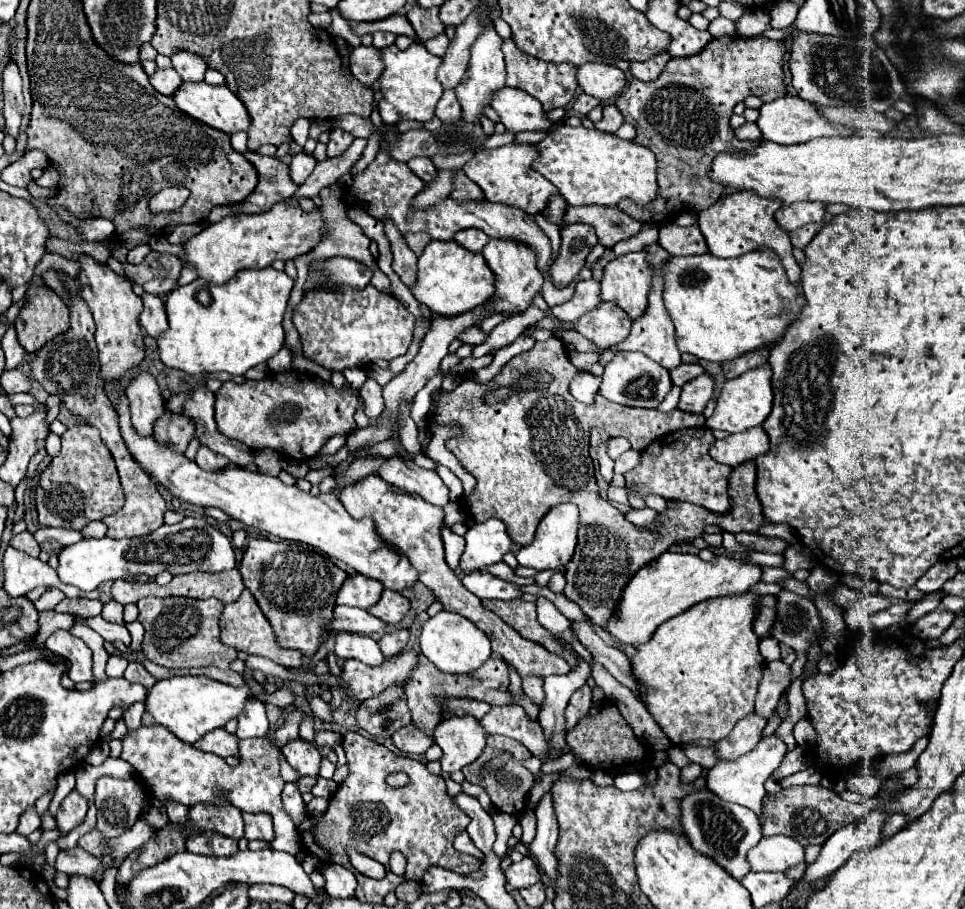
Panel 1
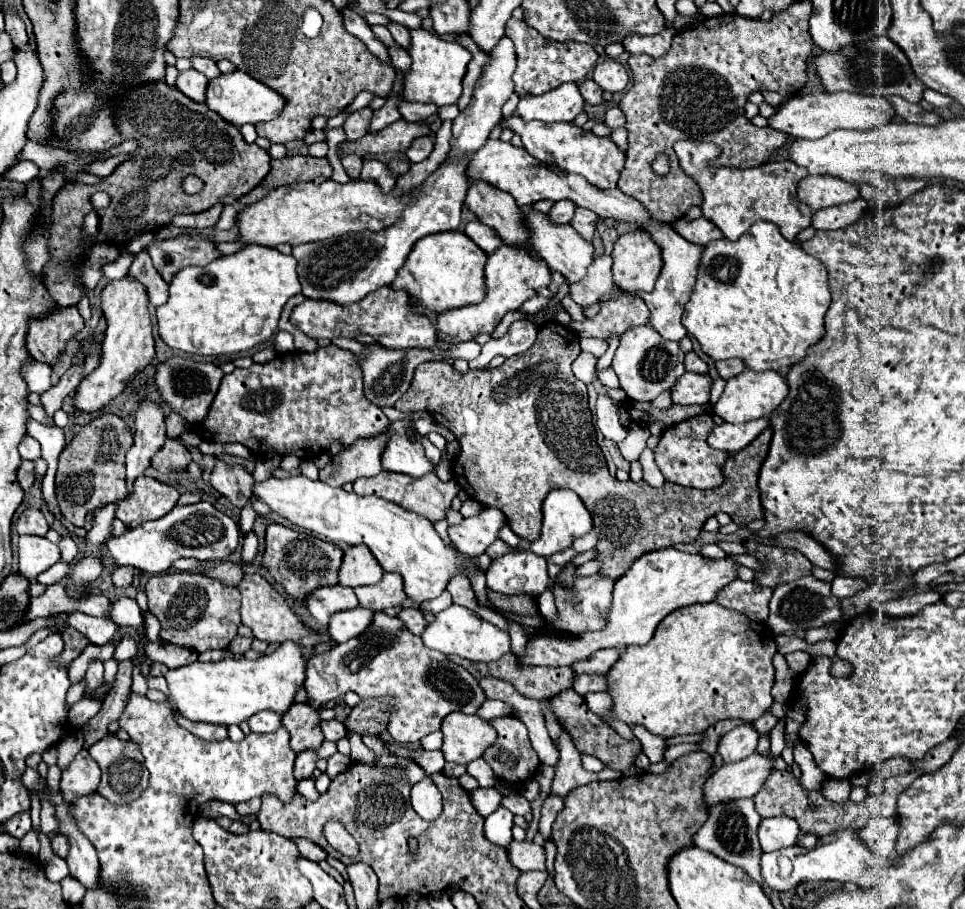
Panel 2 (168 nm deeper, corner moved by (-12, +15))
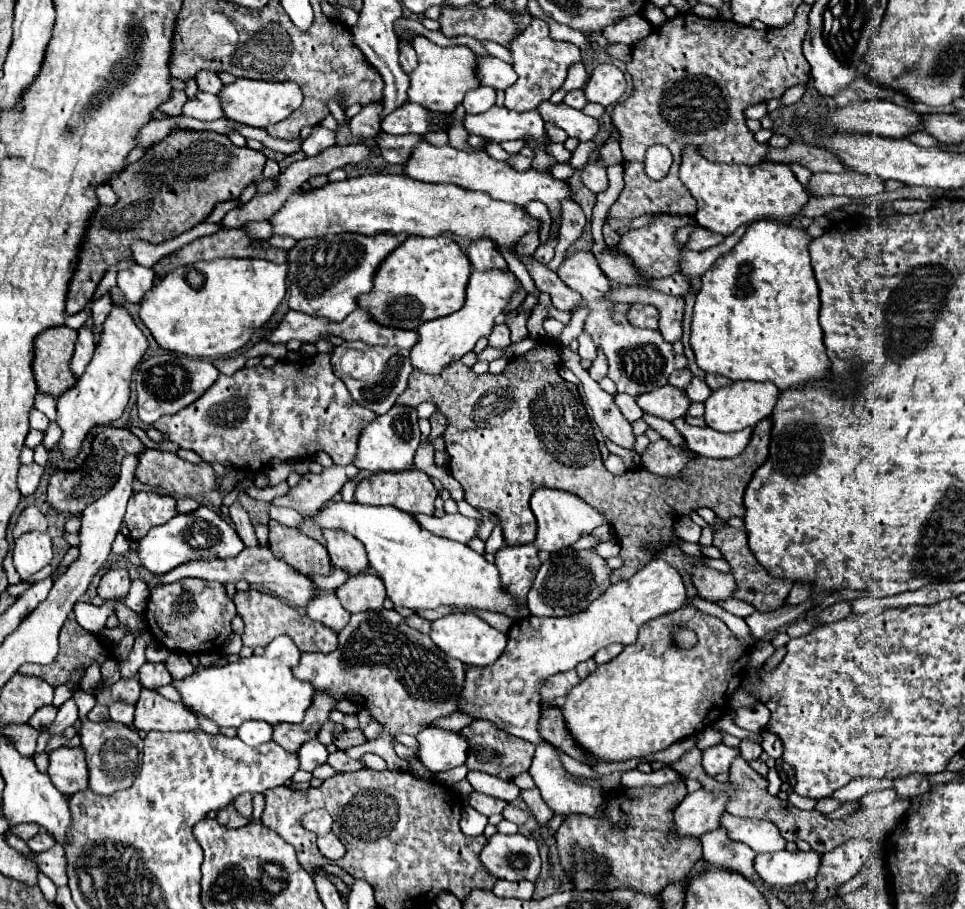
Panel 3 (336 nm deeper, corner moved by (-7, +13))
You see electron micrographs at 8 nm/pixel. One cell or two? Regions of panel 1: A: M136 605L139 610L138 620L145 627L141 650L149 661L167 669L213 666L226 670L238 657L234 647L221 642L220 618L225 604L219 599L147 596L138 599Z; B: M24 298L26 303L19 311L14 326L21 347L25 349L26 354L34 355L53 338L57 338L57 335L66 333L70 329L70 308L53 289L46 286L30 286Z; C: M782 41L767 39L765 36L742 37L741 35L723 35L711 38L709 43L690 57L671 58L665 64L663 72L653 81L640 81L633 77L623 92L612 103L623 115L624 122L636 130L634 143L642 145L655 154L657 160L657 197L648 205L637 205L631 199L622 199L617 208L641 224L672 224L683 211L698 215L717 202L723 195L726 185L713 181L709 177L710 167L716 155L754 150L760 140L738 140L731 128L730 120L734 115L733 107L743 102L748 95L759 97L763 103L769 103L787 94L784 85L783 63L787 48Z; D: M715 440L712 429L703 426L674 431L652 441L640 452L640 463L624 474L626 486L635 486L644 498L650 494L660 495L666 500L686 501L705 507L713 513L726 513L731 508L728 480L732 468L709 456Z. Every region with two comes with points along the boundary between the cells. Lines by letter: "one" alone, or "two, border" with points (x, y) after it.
A: one
B: one
C: one
D: one

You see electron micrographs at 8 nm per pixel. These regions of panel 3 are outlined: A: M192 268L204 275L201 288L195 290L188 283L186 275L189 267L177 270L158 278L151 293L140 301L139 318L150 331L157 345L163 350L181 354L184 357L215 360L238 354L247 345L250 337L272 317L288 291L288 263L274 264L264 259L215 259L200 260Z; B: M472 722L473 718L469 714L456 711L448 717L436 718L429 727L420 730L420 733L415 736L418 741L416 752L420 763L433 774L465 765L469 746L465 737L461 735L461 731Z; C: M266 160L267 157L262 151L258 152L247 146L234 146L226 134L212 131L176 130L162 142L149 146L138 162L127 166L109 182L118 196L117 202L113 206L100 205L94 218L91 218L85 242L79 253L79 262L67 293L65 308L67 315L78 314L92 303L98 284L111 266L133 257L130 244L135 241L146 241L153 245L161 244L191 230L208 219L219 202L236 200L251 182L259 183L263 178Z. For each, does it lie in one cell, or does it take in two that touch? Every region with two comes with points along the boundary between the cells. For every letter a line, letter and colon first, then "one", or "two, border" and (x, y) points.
A: one
B: two, border (430, 726), (450, 729), (460, 733)
C: one

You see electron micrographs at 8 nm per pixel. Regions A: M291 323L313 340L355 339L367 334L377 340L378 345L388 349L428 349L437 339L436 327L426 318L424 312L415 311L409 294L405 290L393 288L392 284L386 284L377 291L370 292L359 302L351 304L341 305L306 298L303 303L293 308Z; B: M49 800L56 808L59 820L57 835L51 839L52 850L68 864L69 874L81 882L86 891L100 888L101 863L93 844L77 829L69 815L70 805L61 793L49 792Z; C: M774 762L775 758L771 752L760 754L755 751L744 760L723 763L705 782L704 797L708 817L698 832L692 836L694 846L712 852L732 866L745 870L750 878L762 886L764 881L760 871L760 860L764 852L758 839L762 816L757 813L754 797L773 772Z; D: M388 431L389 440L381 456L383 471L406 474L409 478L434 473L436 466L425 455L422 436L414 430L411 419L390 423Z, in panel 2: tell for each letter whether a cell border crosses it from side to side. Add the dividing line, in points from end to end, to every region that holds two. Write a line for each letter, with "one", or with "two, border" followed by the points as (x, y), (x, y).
A: one
B: two, border (57, 832), (64, 834), (69, 842), (65, 858)
C: two, border (753, 797), (744, 796), (728, 799), (708, 807)
D: one

